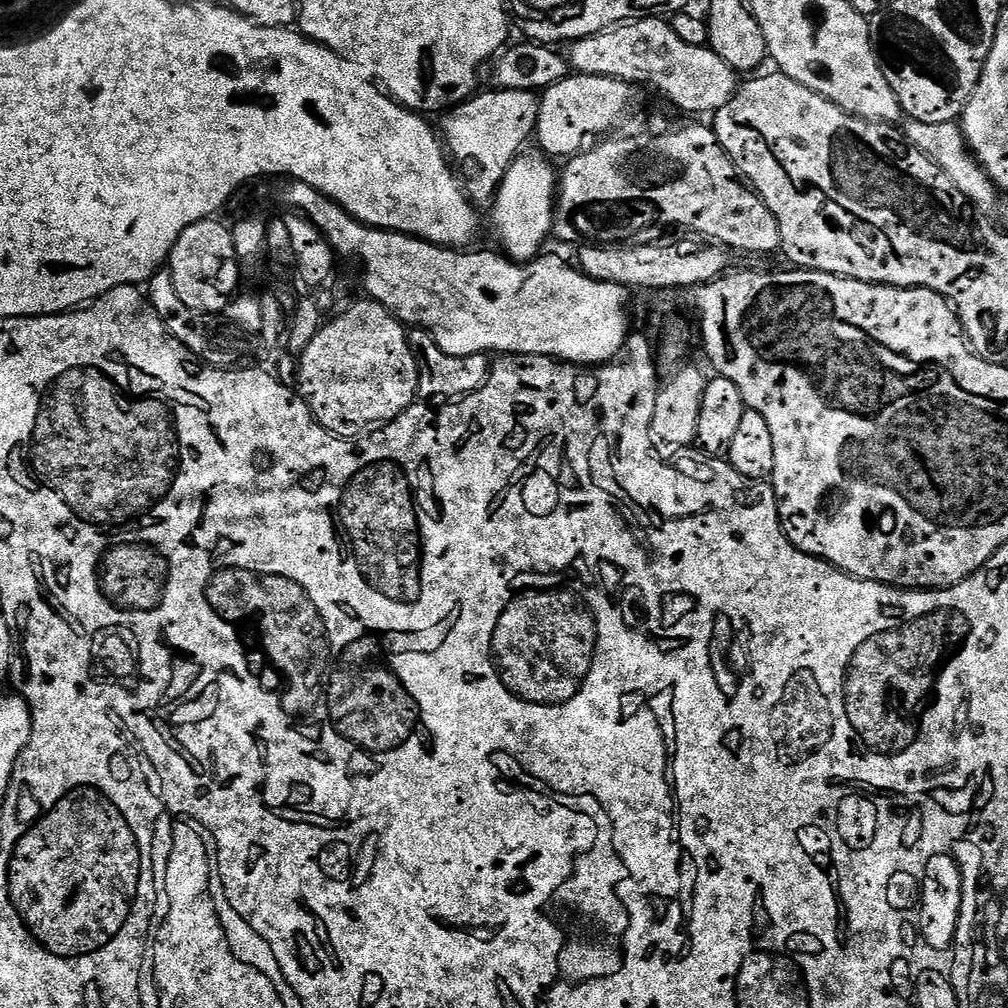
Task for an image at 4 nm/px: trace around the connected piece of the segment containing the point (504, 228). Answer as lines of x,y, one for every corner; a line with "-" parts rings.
539,151
527,152
517,156
516,161
508,167
504,181
490,205
496,236
504,243
503,251
513,262
536,259
541,251
540,243
552,232
558,191
558,172
552,169
553,161

